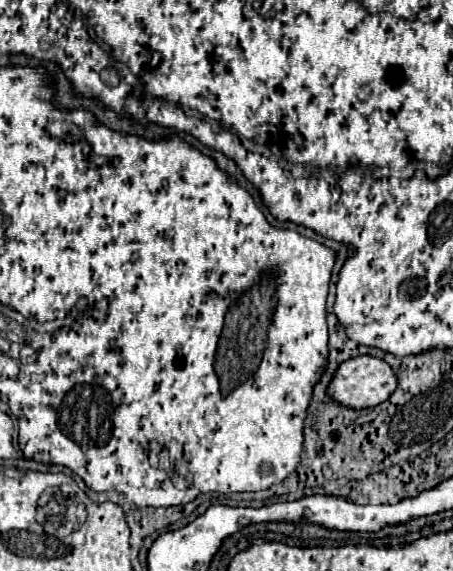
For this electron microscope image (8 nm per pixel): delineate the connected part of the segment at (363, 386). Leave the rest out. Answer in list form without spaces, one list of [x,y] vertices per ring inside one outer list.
[[[357,356],[357,358],[345,360],[339,366],[339,374],[335,372],[331,378],[331,384],[327,386],[327,394],[335,402],[347,408],[361,410],[361,408],[373,408],[385,402],[393,394],[395,388],[397,388],[397,378],[387,362],[383,362],[381,358],[373,358],[373,356]]]

